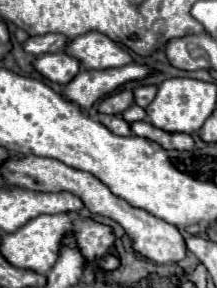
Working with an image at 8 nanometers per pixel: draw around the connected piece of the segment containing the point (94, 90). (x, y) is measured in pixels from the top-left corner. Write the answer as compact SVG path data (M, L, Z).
M125 65L117 69L105 69L105 71L79 71L73 81L65 85L65 99L77 103L83 113L91 109L91 105L101 99L103 95L115 91L127 81L143 79L151 69L145 65Z

